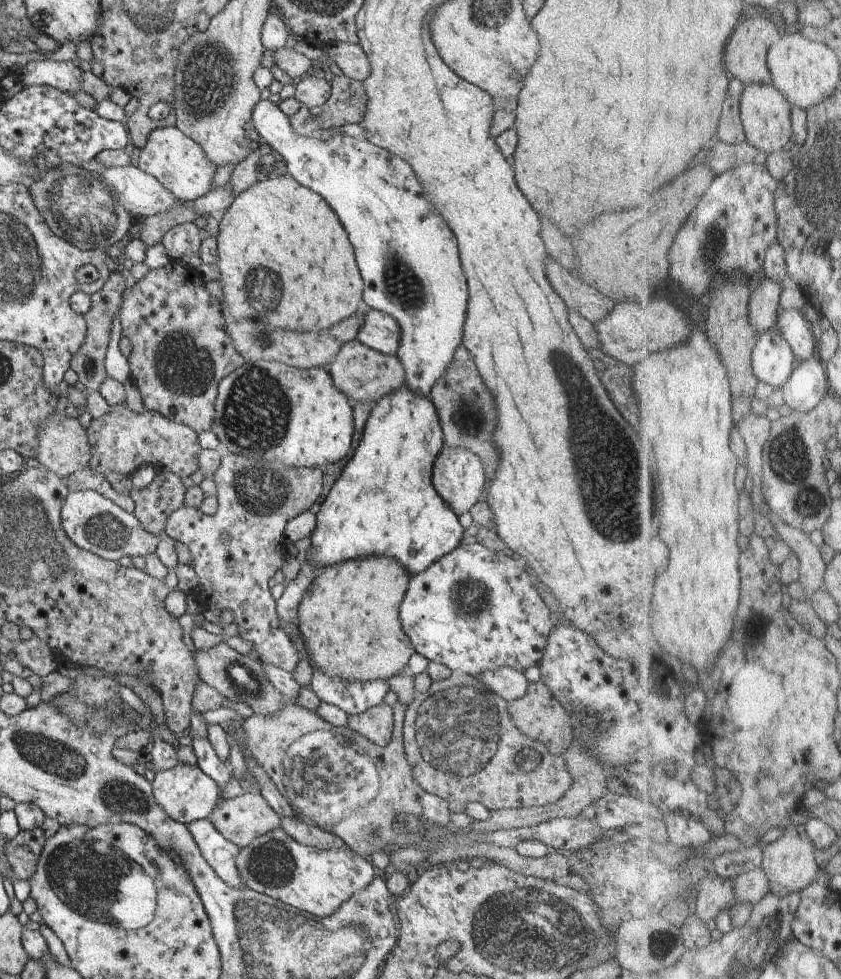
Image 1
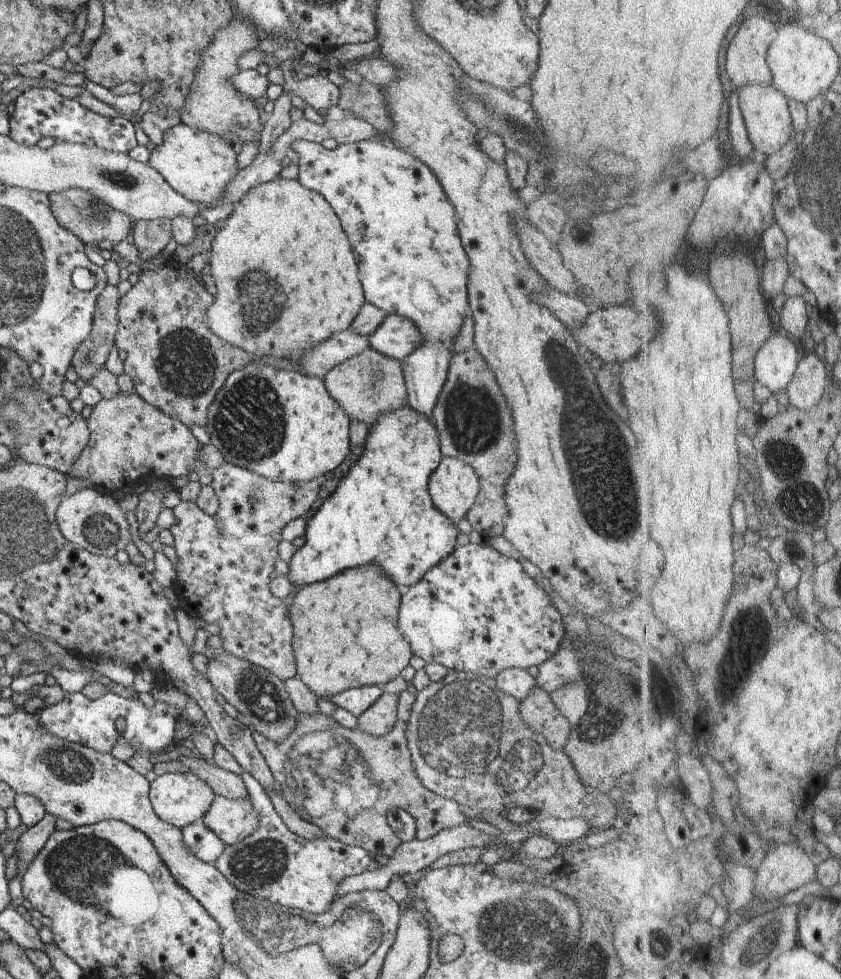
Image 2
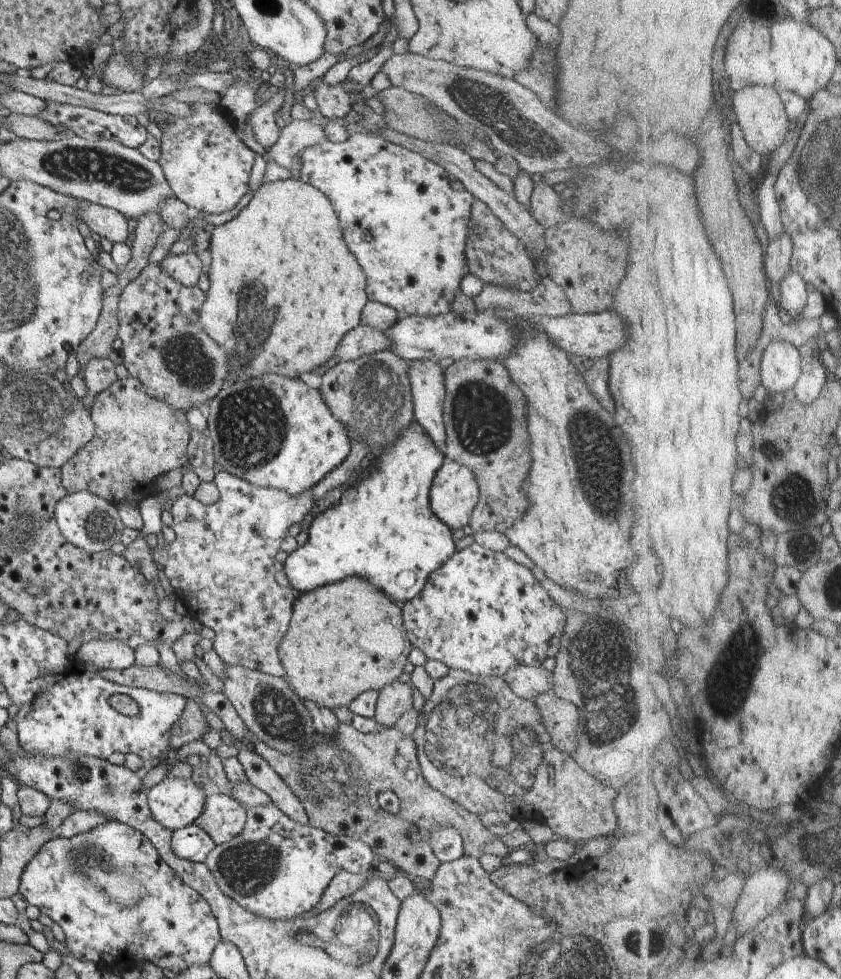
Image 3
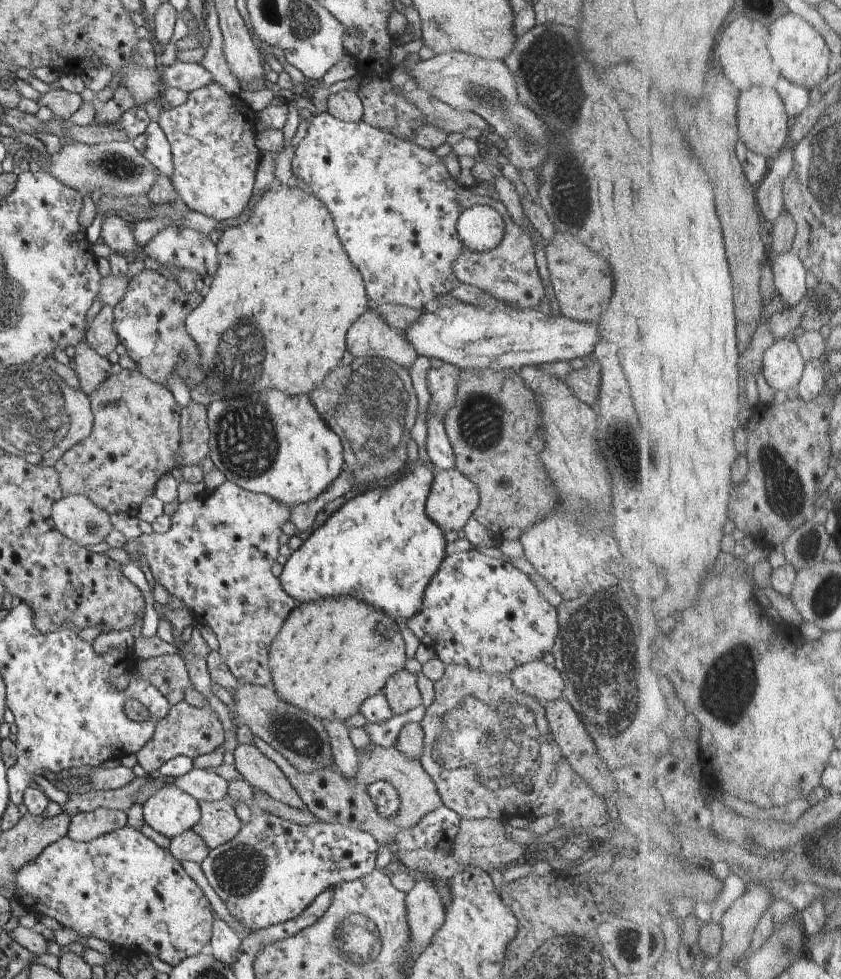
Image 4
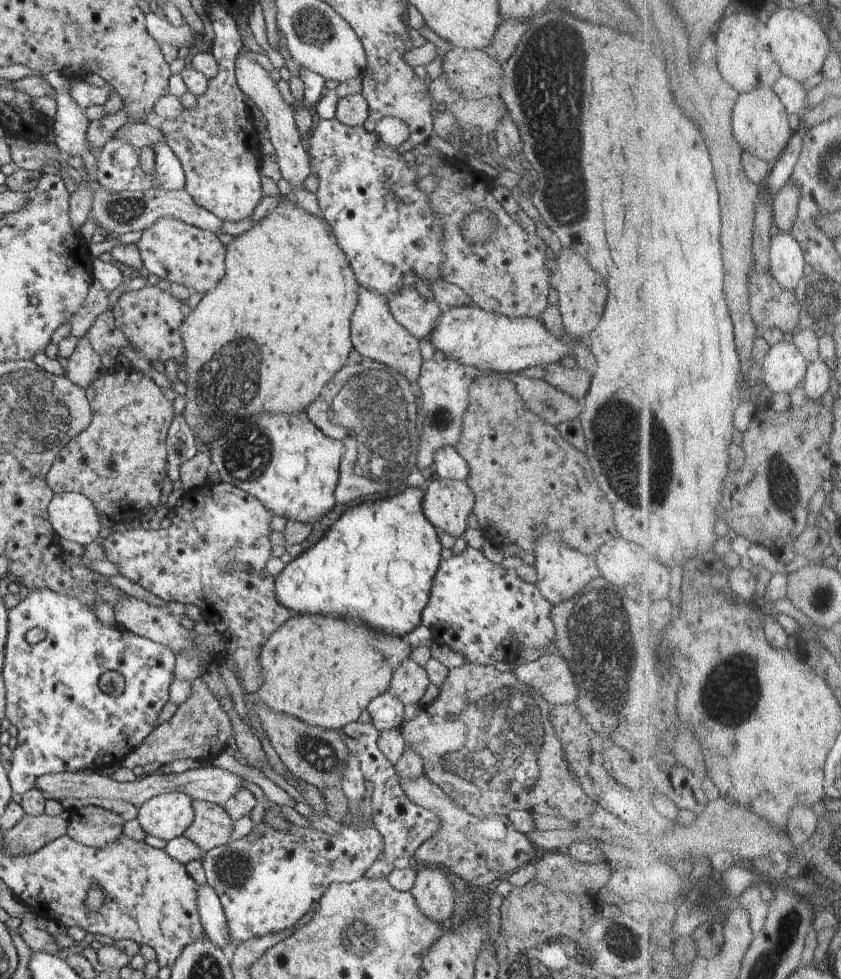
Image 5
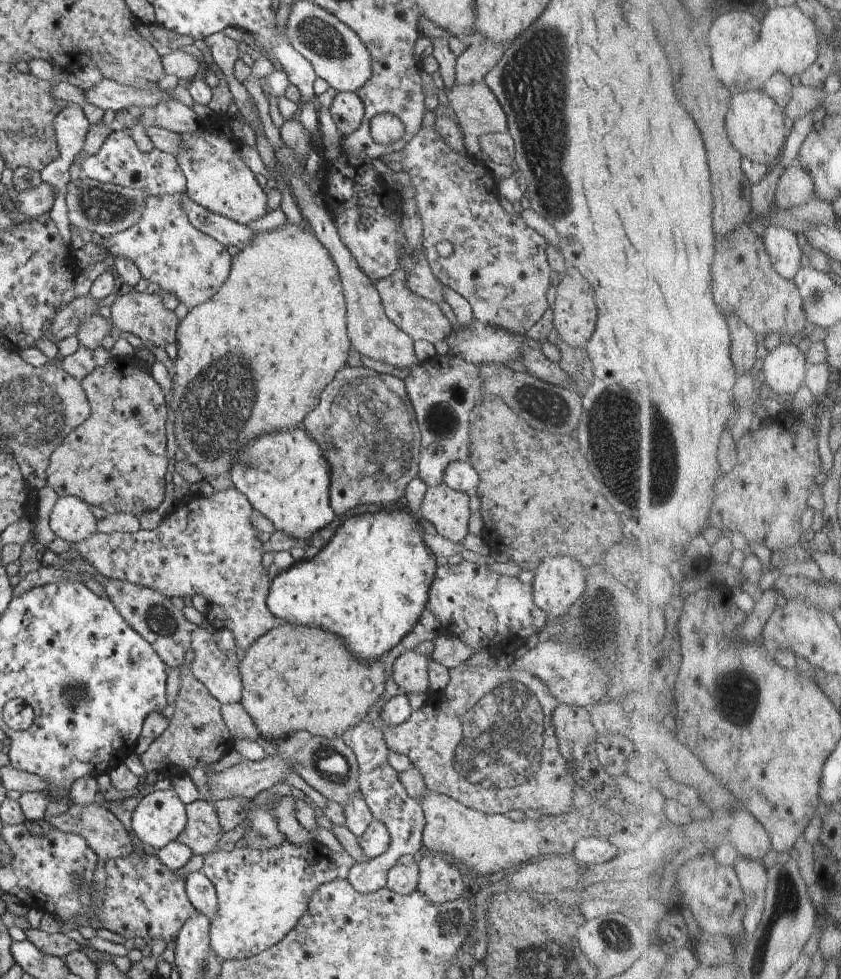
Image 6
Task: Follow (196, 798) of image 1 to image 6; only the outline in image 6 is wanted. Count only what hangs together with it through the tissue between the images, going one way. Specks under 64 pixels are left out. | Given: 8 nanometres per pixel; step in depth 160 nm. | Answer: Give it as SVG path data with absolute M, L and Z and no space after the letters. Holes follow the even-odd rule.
M172 788L146 794L132 812L133 833L157 850L177 840L186 824L186 805Z

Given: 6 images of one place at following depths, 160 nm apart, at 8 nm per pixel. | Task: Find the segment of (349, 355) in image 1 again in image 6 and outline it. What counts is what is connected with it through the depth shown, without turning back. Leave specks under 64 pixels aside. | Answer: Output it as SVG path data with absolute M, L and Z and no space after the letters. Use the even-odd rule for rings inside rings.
M346 365L342 367L335 377L330 381L330 384L326 385L326 388L320 395L319 403L314 410L311 410L306 418L302 422L302 428L319 444L323 450L323 455L327 458L328 464L332 468L332 484L329 488L329 501L334 512L339 514L346 514L350 508L355 506L366 506L366 504L384 504L387 507L393 506L393 504L402 496L405 495L406 485L418 474L418 464L412 461L414 454L418 458L418 452L420 450L420 432L418 430L418 421L415 415L413 404L408 396L405 384L402 379L393 375L378 373L373 369L369 369L364 365L360 367L351 367Z

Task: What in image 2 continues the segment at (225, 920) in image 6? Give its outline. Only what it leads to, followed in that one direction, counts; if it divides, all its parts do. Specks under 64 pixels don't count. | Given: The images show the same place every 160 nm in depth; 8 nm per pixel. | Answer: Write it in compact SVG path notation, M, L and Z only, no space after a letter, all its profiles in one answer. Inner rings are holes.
M242 771L239 777L244 781L254 810L259 814L259 827L242 842L227 845L215 867L242 892L267 898L299 914L321 915L328 911L330 904L336 900L338 885L346 877L366 872L374 856L362 847L347 845L330 836L309 841L294 834L276 812L262 785L249 772Z

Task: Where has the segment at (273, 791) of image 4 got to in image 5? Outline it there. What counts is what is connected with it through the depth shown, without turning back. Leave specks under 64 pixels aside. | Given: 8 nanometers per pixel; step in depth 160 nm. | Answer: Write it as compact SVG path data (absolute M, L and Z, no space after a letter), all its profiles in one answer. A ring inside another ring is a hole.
M234 709L228 711L228 714L230 714L233 735L242 758L246 760L248 766L261 770L260 762L266 762L267 758L260 740L250 731L249 726L244 724Z

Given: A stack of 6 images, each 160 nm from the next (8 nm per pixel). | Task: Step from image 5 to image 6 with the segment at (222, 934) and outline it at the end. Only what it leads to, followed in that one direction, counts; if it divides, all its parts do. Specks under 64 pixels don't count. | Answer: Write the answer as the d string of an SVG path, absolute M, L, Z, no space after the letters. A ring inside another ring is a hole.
M201 871L191 872L184 880L186 894L192 907L209 920L218 912L218 900L212 882Z

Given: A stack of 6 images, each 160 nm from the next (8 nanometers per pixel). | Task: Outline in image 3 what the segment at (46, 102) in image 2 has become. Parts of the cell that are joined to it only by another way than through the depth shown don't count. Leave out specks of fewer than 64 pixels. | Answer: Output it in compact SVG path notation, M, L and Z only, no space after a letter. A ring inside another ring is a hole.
M47 101L47 105L35 116L45 120L54 128L72 131L80 138L89 141L95 141L96 139L115 140L116 142L127 147L132 147L133 149L142 146L149 136L146 128L138 123L135 116L113 115L96 109L91 109L90 107L74 106L69 105L68 103Z

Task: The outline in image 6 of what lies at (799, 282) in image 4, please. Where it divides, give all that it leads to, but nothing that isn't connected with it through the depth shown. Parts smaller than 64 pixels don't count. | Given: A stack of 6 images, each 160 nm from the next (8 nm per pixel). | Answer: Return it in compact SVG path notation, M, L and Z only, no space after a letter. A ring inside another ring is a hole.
M773 226L764 238L778 272L789 280L797 280L803 268L802 260L804 260L805 253L799 232L787 226Z

